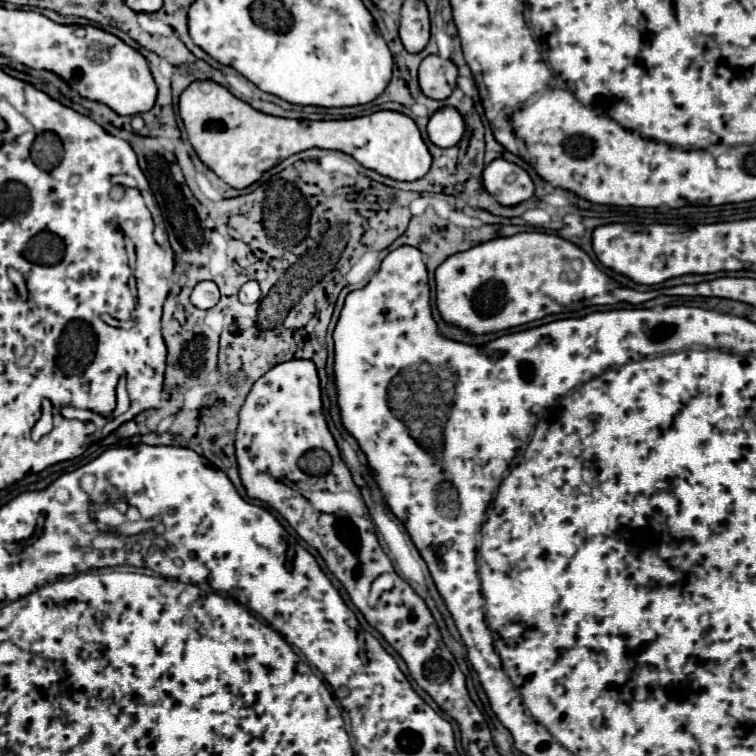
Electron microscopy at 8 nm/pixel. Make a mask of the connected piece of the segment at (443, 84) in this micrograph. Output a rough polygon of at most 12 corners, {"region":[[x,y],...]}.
{"region":[[441,55],[419,65],[427,97],[447,99],[455,89],[457,67]]}

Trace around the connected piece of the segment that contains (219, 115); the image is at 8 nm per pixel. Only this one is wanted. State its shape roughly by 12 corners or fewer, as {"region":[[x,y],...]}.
{"region":[[215,81],[179,97],[187,139],[233,189],[299,151],[415,181],[431,153],[397,111],[261,113]]}

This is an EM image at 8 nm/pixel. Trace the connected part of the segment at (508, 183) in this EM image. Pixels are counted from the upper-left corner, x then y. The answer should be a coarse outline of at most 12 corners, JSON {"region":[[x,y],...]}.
{"region":[[505,159],[483,171],[485,189],[501,205],[533,197],[525,169]]}

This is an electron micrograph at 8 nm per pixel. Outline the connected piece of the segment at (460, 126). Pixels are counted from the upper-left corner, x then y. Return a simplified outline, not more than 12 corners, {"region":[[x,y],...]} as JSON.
{"region":[[441,107],[427,125],[437,147],[457,145],[463,131],[461,113]]}

